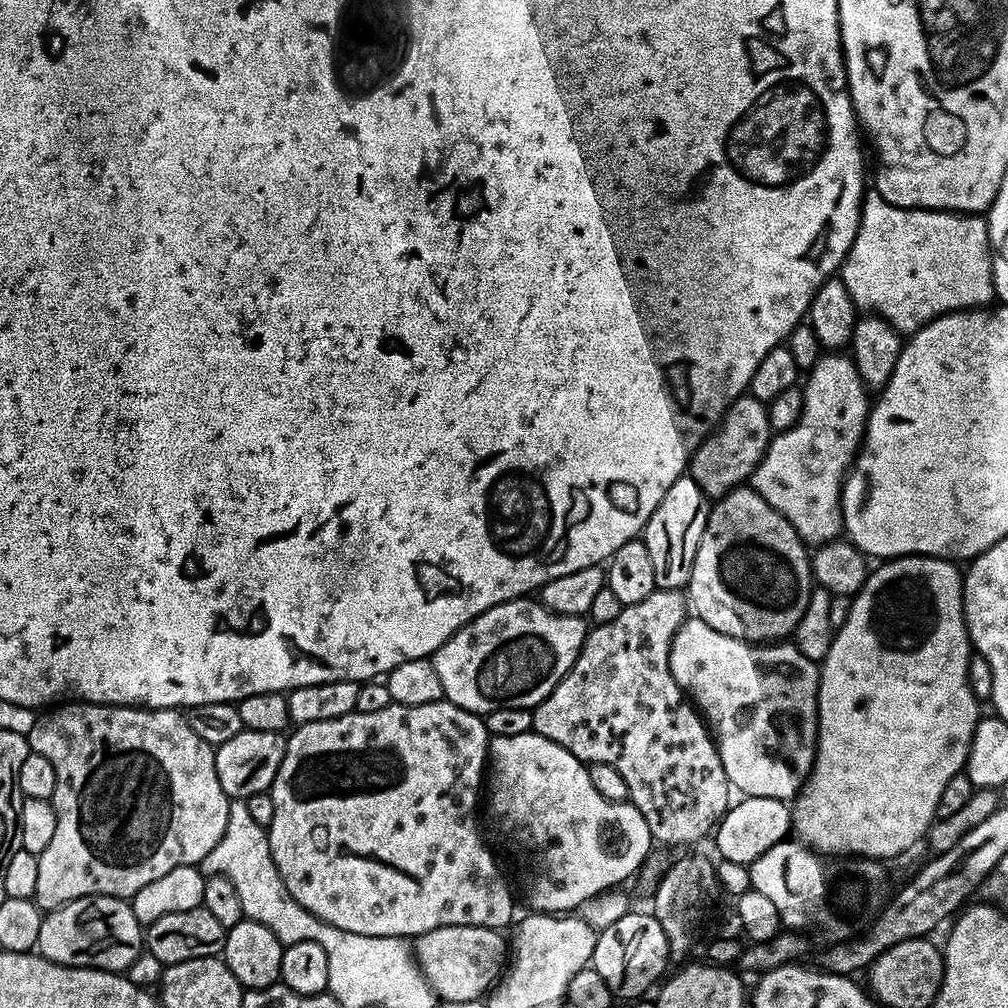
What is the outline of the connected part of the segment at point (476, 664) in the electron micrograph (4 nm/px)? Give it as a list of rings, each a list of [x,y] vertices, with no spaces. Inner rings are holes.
[[[536,598],[507,600],[498,606],[490,606],[490,610],[478,614],[478,618],[459,628],[431,657],[444,691],[443,699],[477,714],[487,714],[502,707],[534,709],[574,666],[589,631],[583,615],[556,612]]]

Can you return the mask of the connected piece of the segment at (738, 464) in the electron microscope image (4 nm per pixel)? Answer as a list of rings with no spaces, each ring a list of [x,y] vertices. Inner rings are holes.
[[[750,394],[740,396],[724,411],[720,423],[698,446],[692,456],[690,475],[709,498],[726,495],[731,488],[741,487],[763,458],[774,433],[768,417],[768,406]]]

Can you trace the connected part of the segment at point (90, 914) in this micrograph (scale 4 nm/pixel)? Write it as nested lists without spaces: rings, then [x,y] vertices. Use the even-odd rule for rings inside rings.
[[[87,896],[51,909],[45,915],[42,930],[38,930],[36,948],[39,955],[55,964],[123,973],[142,950],[142,925],[134,918],[127,899]]]

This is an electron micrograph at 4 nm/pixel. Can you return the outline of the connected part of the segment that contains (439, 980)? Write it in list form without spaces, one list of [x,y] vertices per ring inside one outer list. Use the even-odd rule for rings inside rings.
[[[442,926],[414,940],[414,959],[426,982],[443,1002],[481,999],[499,981],[510,956],[503,931],[482,926]]]

